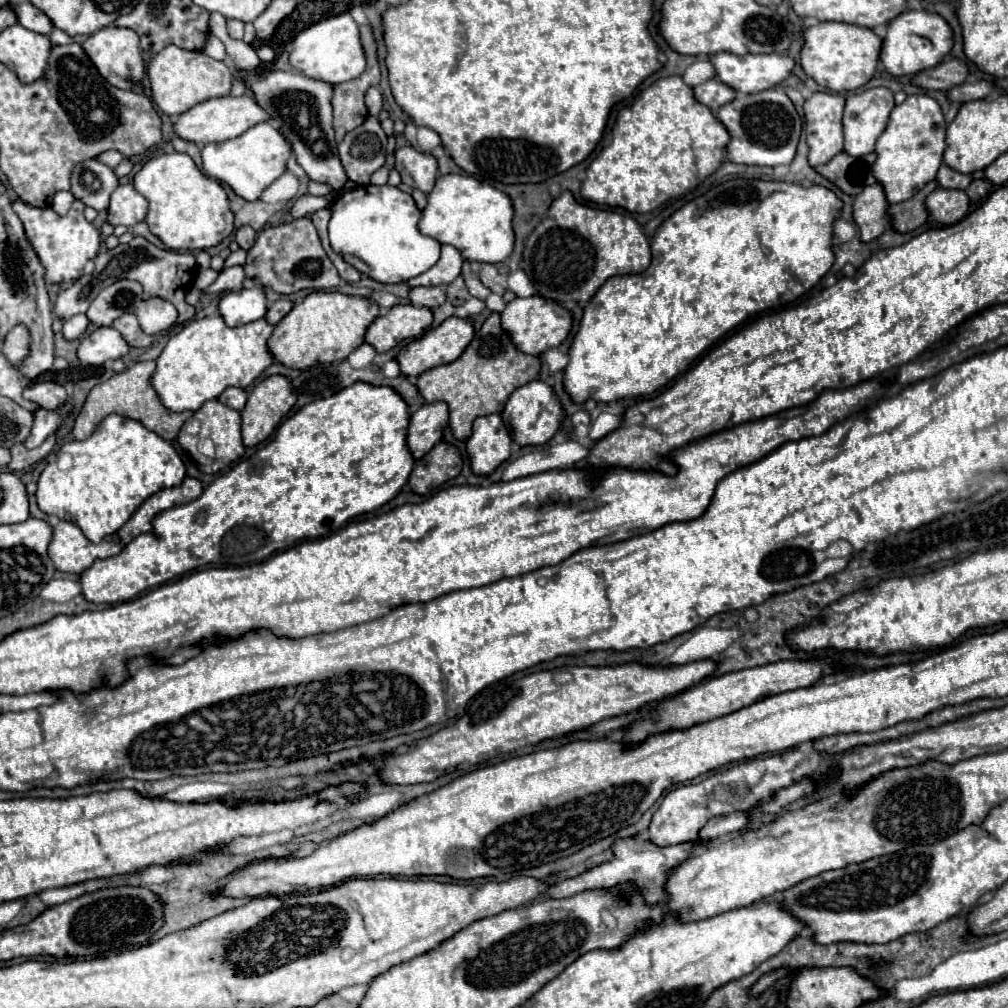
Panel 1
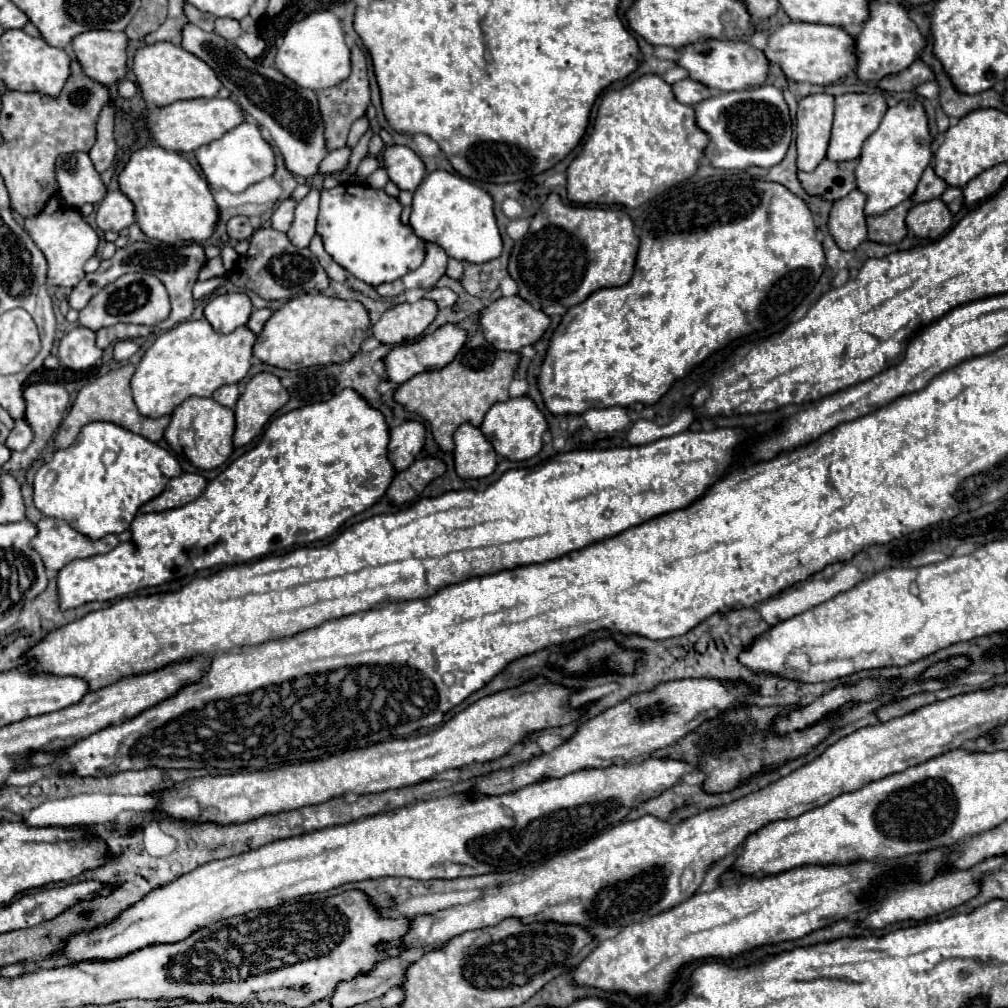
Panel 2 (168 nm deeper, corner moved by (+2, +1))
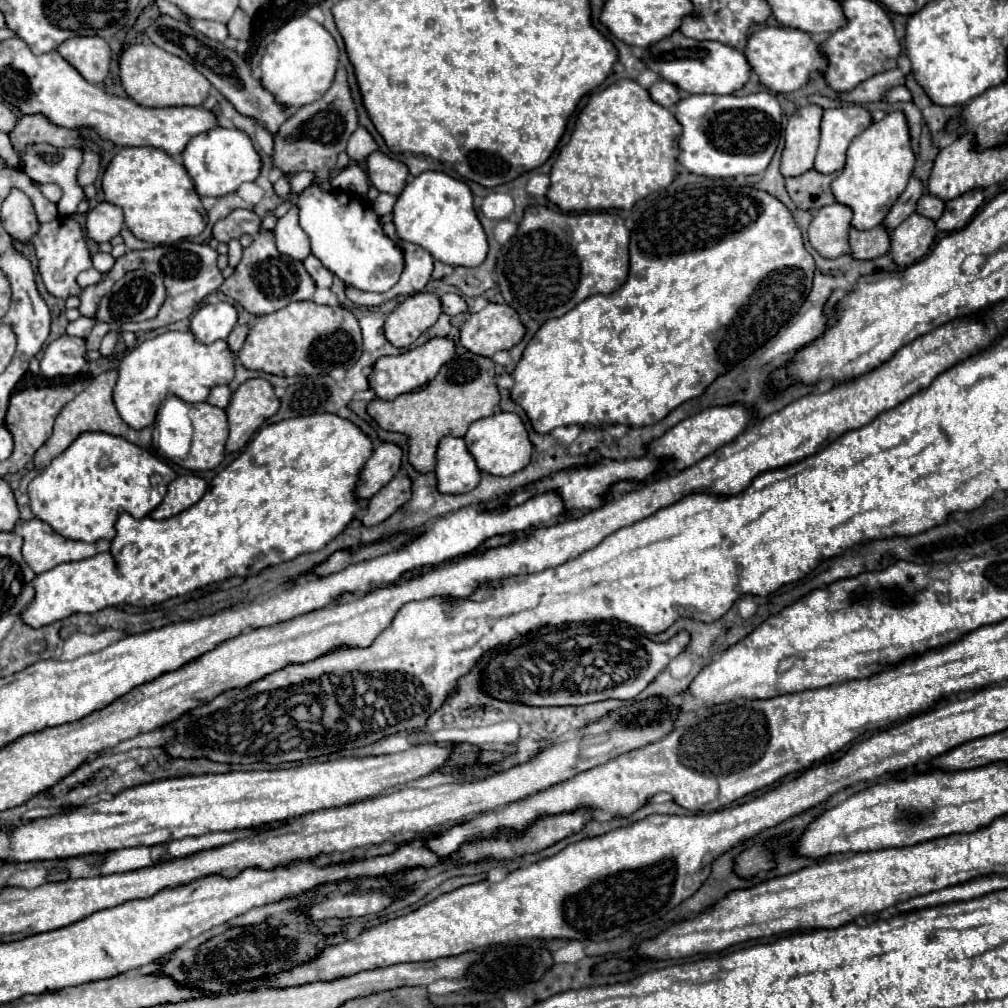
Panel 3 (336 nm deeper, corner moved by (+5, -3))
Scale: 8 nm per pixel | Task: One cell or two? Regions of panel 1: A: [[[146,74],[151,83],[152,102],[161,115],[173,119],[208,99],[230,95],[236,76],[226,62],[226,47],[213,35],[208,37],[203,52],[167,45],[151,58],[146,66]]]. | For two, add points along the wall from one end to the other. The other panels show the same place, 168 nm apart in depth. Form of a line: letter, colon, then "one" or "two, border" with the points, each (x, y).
A: two, border (201, 52), (213, 58), (225, 62)

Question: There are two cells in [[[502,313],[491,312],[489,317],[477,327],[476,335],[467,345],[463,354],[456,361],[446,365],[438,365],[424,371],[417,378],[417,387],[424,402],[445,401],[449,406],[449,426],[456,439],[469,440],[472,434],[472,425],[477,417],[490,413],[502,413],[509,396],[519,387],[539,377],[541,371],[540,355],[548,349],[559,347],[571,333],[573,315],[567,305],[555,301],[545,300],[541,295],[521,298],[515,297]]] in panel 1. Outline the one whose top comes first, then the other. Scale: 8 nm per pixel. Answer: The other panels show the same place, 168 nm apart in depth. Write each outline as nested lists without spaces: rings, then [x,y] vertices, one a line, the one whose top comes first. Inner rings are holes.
[[[538,294],[527,298],[515,297],[506,304],[505,310],[500,313],[501,326],[509,332],[513,343],[522,353],[540,356],[548,349],[558,348],[571,333],[573,315],[567,305],[545,300]]]
[[[491,312],[489,317],[482,323],[482,326],[477,327],[474,339],[467,345],[463,354],[456,361],[424,371],[418,376],[416,385],[424,402],[445,401],[447,403],[450,415],[449,426],[453,435],[460,441],[466,441],[471,437],[472,425],[477,417],[489,415],[490,413],[502,413],[509,396],[514,391],[539,377],[541,361],[540,356],[528,355],[517,349],[509,332],[501,326],[500,313]]]

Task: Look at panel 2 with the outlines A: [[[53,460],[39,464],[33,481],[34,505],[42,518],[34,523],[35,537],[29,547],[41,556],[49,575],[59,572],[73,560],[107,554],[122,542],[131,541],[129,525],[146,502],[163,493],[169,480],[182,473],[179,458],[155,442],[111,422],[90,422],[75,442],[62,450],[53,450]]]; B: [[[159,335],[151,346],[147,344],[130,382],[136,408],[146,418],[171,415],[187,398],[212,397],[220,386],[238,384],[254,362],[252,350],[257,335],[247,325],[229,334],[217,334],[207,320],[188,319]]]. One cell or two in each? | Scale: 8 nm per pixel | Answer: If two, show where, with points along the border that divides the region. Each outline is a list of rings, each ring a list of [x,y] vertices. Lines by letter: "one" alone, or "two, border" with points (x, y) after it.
A: two, border (42, 517), (50, 516), (63, 519), (74, 529), (93, 539), (108, 533), (127, 531)
B: one

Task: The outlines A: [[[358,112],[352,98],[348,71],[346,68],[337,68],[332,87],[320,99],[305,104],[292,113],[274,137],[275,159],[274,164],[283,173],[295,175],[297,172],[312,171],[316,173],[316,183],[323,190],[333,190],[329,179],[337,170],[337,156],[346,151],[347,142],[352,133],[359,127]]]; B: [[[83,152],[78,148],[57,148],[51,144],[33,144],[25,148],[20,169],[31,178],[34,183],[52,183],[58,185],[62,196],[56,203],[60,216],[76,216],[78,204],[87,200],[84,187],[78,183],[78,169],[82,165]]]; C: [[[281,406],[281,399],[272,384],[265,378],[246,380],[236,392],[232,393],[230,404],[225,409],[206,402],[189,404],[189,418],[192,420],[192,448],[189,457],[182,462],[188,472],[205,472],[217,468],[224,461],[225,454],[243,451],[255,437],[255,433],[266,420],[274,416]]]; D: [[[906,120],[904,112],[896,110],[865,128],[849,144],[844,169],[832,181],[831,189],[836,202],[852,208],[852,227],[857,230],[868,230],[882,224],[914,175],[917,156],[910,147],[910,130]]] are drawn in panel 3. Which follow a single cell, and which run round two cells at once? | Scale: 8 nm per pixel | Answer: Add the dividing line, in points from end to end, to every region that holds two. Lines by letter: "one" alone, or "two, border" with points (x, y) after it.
A: one
B: one
C: two, border (225, 409), (228, 423), (228, 435), (224, 445), (226, 451)
D: one

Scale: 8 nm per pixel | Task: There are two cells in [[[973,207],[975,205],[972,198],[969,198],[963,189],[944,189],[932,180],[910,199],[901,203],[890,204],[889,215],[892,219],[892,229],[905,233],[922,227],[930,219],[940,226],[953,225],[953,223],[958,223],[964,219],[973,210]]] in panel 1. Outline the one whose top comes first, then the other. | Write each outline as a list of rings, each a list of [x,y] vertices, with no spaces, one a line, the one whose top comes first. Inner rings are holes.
[[[934,180],[929,181],[923,189],[917,191],[910,199],[901,203],[890,204],[889,215],[892,219],[892,229],[900,233],[914,231],[931,219],[926,200],[929,194],[934,191],[935,185]]]
[[[938,185],[927,197],[926,206],[931,220],[940,226],[958,223],[975,207],[972,198],[963,189],[944,189]]]

